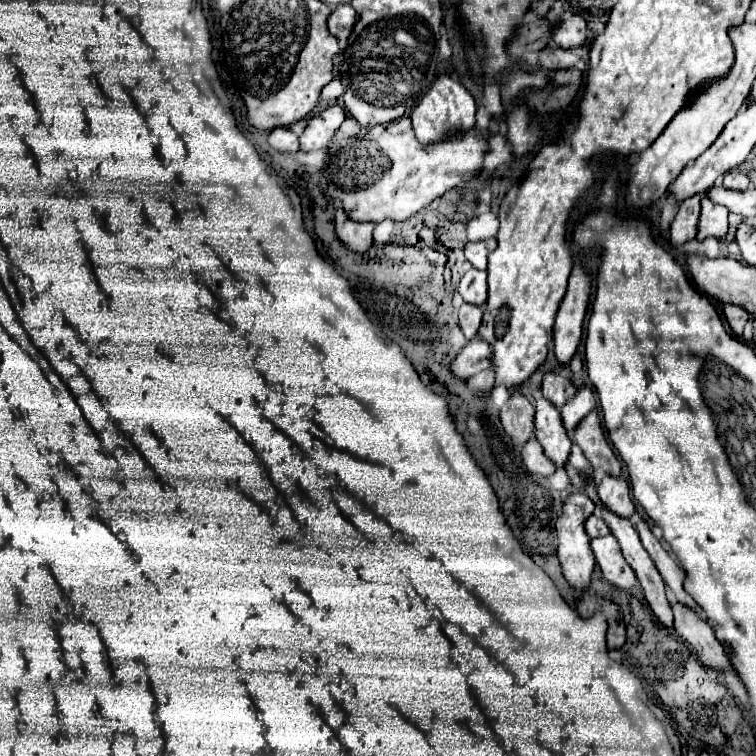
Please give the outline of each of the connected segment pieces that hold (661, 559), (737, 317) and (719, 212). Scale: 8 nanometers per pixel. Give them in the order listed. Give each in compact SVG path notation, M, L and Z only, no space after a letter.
M639 519L637 521L637 533L641 537L641 543L643 547L647 549L647 553L651 555L655 567L659 569L665 585L671 589L671 593L675 595L675 599L679 599L681 603L687 603L689 607L697 609L695 607L695 601L683 591L683 567L679 567L679 563L665 551L663 543L651 533L649 525L645 519Z
M725 305L723 313L725 313L725 317L727 317L727 323L729 323L731 331L733 331L735 335L741 335L741 333L743 333L743 327L745 327L745 323L749 321L751 315L749 315L743 307L739 307L739 305Z
M701 199L701 219L697 239L703 241L707 237L723 237L727 233L727 207L713 203L711 199Z

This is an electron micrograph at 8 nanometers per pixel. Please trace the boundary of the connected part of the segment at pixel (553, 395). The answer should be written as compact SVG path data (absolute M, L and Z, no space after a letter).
M547 371L543 375L543 395L551 399L555 407L561 407L565 399L571 399L571 395L575 395L575 391L577 389L571 379L561 377L559 373L553 373L553 371Z

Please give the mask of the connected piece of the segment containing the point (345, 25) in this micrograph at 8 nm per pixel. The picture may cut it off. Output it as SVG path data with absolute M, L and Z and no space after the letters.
M347 5L347 7L335 7L335 11L329 17L329 31L341 41L341 45L347 45L347 39L351 35L351 29L355 27L355 23L359 21L359 13Z

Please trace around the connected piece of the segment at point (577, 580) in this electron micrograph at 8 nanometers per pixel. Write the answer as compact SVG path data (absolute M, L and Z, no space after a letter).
M575 491L565 501L561 517L555 523L555 527L557 527L557 539L559 539L559 543L557 543L557 557L559 557L559 563L561 563L565 579L575 589L585 589L589 585L591 573L593 573L593 567L595 567L595 555L593 555L591 547L589 547L589 537L587 537L585 527L583 527L585 521L587 521L587 517L593 513L593 509L595 509L593 501L585 493Z

